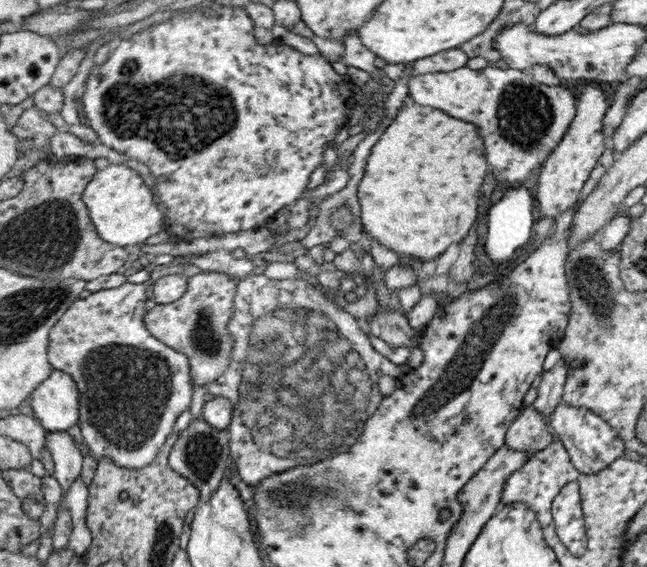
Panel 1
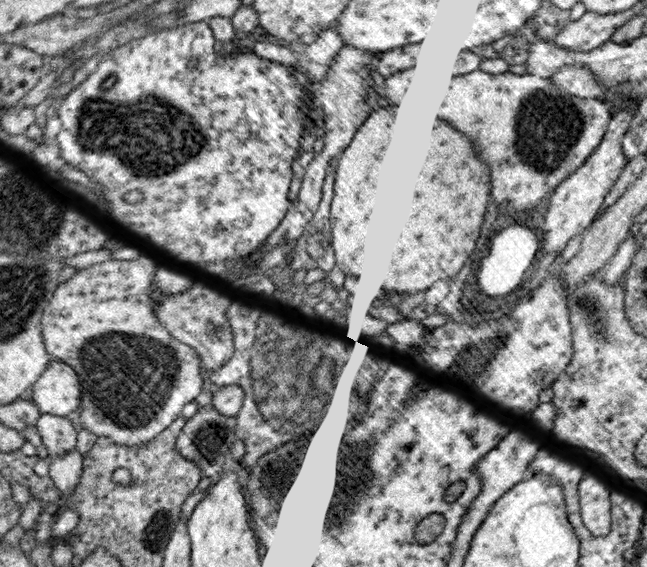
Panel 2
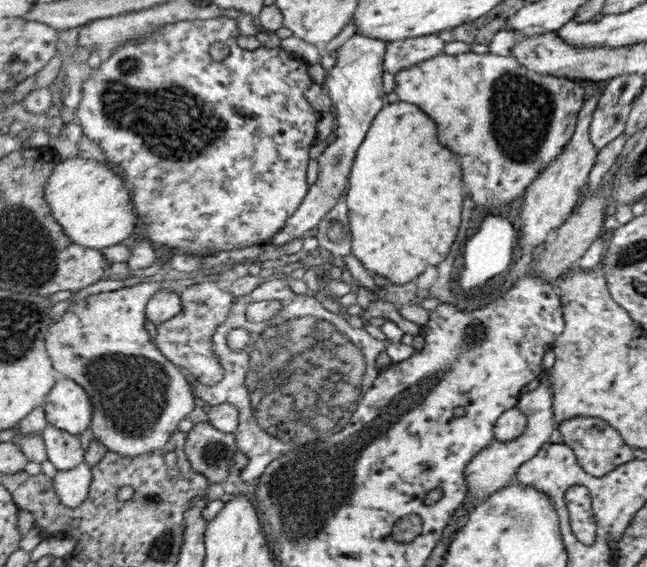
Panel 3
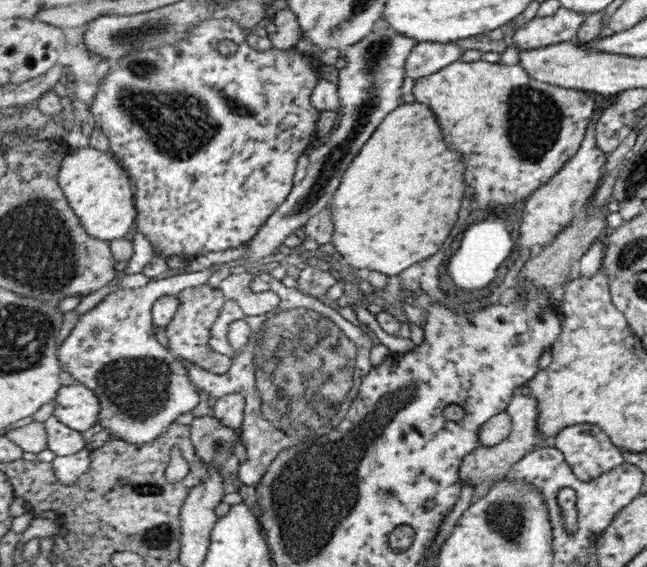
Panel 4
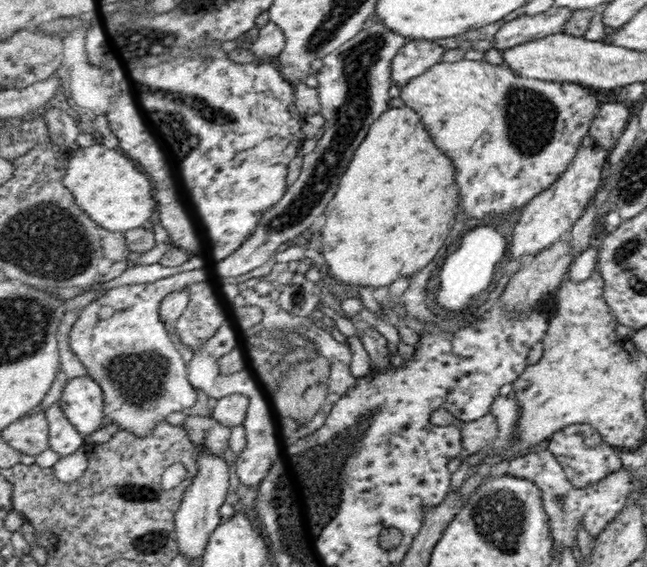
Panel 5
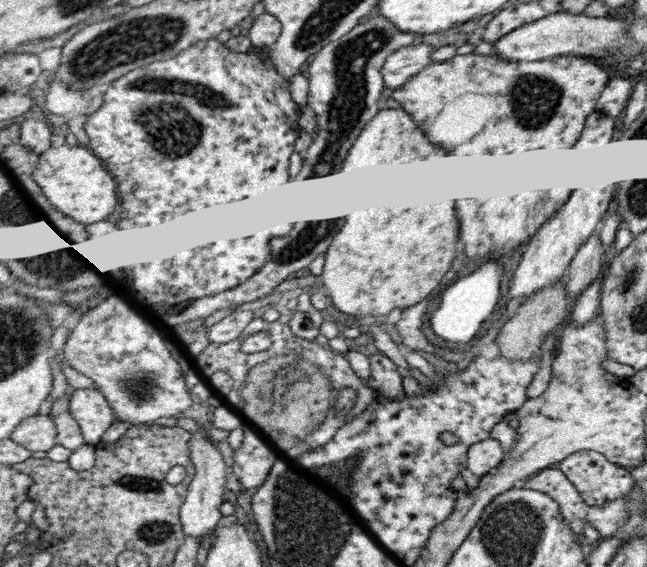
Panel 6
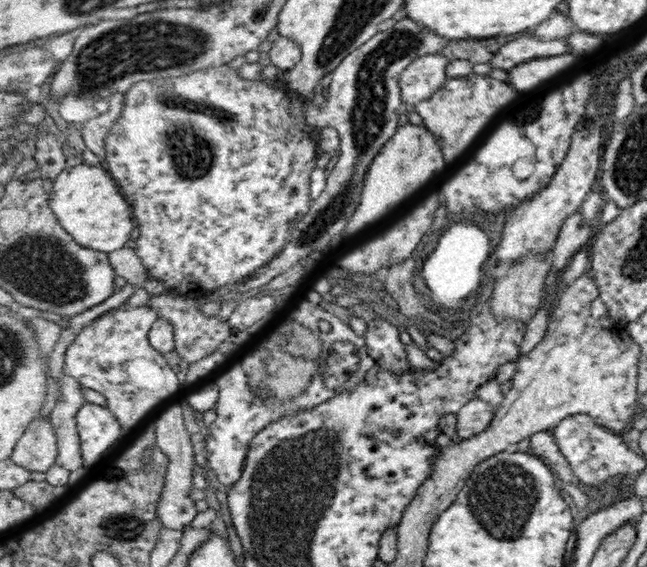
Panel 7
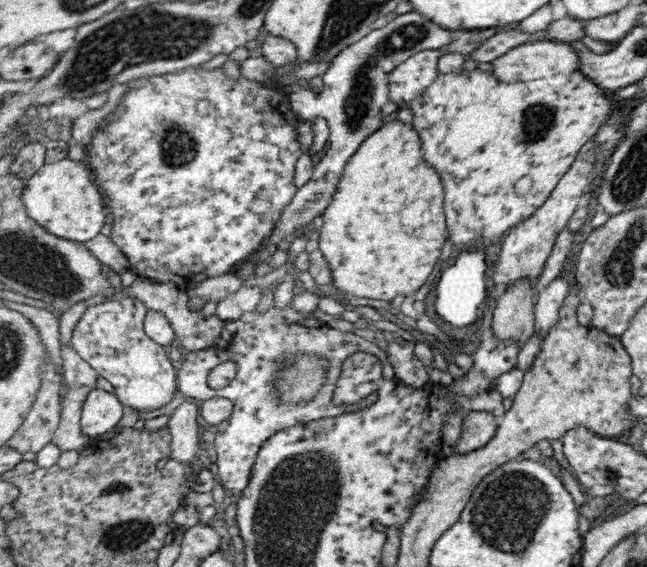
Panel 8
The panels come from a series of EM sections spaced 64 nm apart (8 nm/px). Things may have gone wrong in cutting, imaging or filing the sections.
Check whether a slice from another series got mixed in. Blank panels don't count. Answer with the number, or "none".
none

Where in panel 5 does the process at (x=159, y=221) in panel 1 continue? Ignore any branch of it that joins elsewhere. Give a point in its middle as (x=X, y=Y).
(x=107, y=184)

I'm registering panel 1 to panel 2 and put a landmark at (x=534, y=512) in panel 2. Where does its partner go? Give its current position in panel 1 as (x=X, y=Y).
(x=516, y=532)

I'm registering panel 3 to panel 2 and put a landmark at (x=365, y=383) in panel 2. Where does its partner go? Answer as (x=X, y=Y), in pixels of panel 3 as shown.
(x=353, y=399)

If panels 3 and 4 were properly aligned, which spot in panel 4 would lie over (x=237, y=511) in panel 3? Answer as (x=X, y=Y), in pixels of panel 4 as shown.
(x=243, y=513)

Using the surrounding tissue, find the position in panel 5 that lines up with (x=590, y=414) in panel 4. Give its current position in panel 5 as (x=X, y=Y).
(x=582, y=412)

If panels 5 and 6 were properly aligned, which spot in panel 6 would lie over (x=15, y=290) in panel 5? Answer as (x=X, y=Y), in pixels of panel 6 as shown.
(x=15, y=292)

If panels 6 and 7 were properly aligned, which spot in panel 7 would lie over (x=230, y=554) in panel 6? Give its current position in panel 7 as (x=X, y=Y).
(x=209, y=552)

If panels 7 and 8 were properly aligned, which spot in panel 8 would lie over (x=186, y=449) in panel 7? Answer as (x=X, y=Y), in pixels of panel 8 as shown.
(x=198, y=460)

